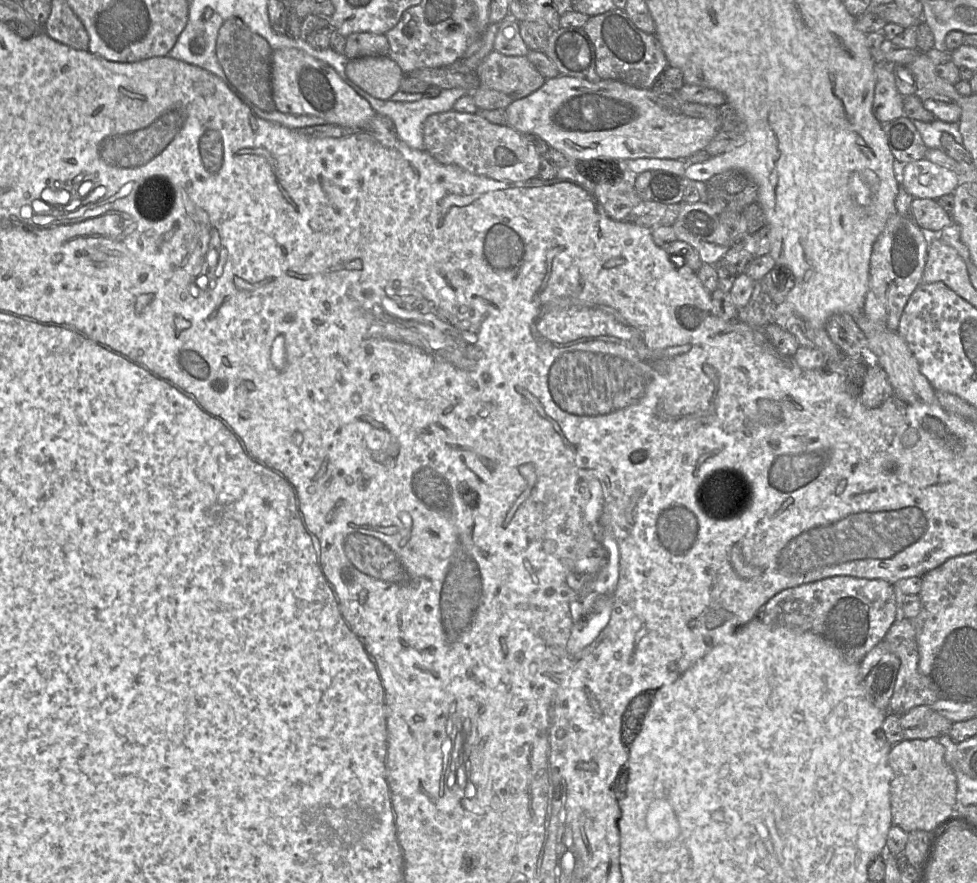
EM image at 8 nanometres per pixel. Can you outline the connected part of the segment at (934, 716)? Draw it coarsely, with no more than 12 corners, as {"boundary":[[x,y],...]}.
{"boundary":[[928,705],[900,716],[906,740],[949,735],[952,722]]}

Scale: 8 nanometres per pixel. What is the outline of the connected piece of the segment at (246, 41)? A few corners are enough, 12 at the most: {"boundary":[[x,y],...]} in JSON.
{"boundary":[[239,17],[226,19],[216,56],[259,109],[277,110],[273,50]]}

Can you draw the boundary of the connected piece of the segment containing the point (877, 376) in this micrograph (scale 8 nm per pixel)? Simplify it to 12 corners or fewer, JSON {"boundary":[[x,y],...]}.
{"boundary":[[871,359],[860,392],[866,408],[893,395],[886,371]]}

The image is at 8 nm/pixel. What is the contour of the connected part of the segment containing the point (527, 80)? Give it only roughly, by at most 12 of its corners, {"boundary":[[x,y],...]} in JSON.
{"boundary":[[495,50],[475,73],[479,87],[512,101],[546,81],[526,56]]}

